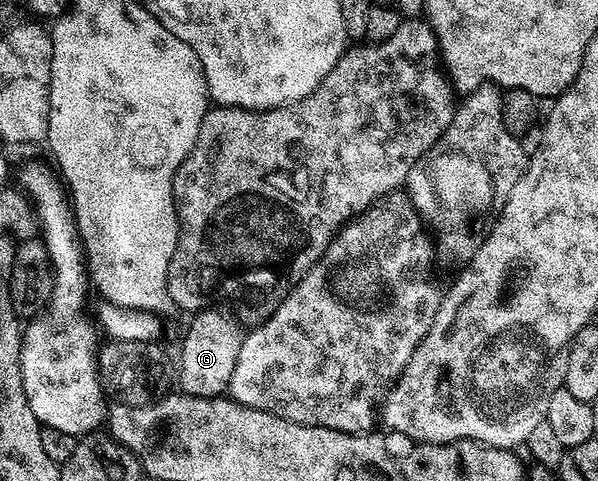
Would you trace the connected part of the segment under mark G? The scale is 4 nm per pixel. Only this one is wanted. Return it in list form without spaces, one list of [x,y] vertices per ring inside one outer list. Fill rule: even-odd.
[[[206,306],[192,317],[189,329],[181,340],[181,388],[187,396],[220,396],[228,389],[231,374],[235,374],[235,362],[239,362],[239,350],[243,328],[236,315],[220,312],[214,306]]]

